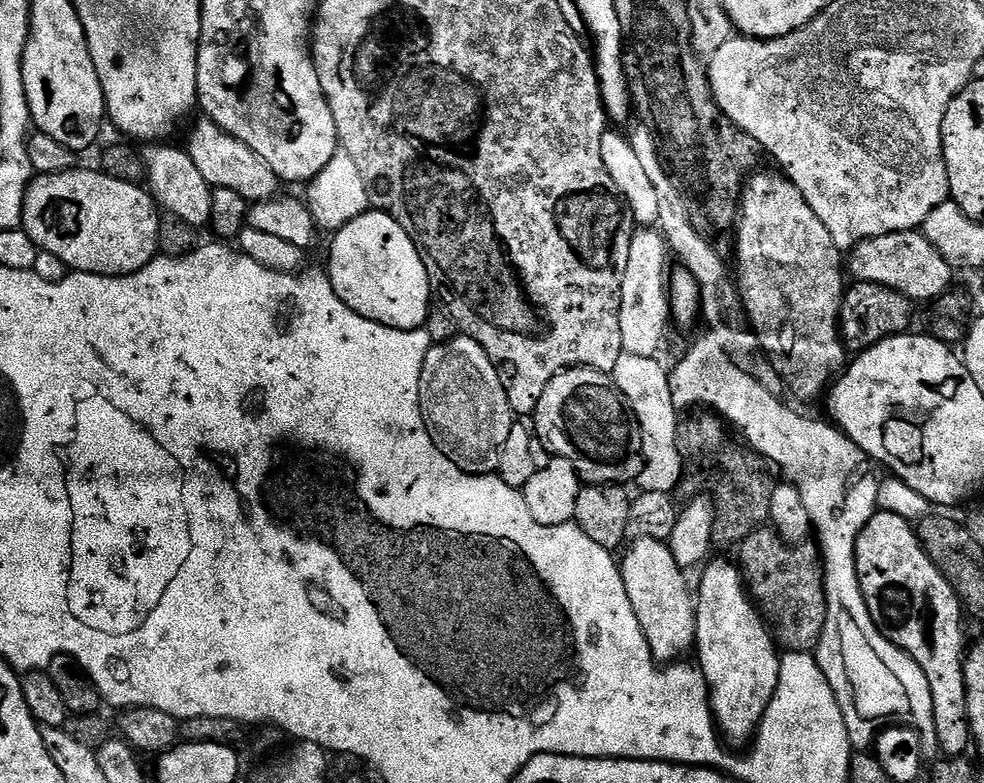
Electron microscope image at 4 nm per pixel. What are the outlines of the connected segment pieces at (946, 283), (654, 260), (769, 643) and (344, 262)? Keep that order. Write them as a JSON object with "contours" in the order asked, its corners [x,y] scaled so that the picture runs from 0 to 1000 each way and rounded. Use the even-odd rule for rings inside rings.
{"contours":[[[[928,294],[925,296],[910,296],[909,299],[896,299],[892,304],[878,307],[875,312],[865,318],[860,327],[860,342],[863,349],[870,351],[871,359],[879,363],[891,363],[898,365],[910,373],[915,373],[928,386],[940,383],[946,386],[956,378],[958,373],[964,372],[968,367],[967,352],[970,344],[949,319],[949,314],[939,303],[938,295]]],[[[650,294],[640,309],[640,332],[630,377],[630,415],[635,450],[649,455],[668,453],[675,423],[681,415],[681,323],[675,303],[667,294]]],[[[726,715],[714,727],[716,731],[711,741],[711,756],[709,751],[705,761],[705,833],[711,837],[709,852],[715,861],[715,870],[720,872],[729,931],[737,946],[745,945],[748,950],[759,951],[772,928],[783,891],[787,891],[793,865],[794,834],[775,787],[756,750],[751,724],[747,719]]],[[[375,268],[360,278],[350,291],[342,295],[336,304],[337,323],[333,327],[331,346],[333,356],[337,360],[337,369],[343,375],[360,401],[372,406],[376,411],[384,411],[393,419],[403,419],[420,424],[422,419],[431,419],[435,413],[437,392],[435,387],[440,387],[439,367],[433,350],[433,340],[429,340],[429,330],[421,314],[421,309],[396,278],[391,271]]]]}

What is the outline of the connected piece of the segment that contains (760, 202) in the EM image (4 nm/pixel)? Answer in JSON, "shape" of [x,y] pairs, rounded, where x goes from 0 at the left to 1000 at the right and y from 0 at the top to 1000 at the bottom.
{"shape":[[[769,217],[759,226],[752,248],[752,258],[748,280],[746,282],[746,298],[748,296],[748,342],[746,337],[746,356],[748,367],[752,370],[752,384],[756,388],[759,413],[767,424],[772,446],[780,453],[780,461],[787,467],[787,473],[797,484],[797,494],[803,502],[806,501],[813,511],[825,511],[828,506],[836,507],[839,497],[847,489],[848,481],[859,469],[860,446],[854,432],[854,392],[858,384],[860,361],[858,363],[859,344],[856,341],[856,322],[850,315],[848,304],[843,304],[843,294],[835,289],[835,278],[827,273],[827,268],[815,253],[815,248],[804,235],[800,225],[792,218],[776,220]]]}

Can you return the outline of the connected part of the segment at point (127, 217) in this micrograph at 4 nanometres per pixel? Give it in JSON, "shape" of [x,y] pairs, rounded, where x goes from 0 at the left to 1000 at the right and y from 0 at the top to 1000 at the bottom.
{"shape":[[[84,212],[72,215],[70,220],[63,222],[38,223],[24,249],[22,290],[42,322],[50,322],[63,330],[63,335],[67,335],[73,347],[130,352],[144,345],[161,326],[165,276],[153,244],[145,239],[142,241],[130,230],[133,229],[123,227],[106,217],[92,220]]]}

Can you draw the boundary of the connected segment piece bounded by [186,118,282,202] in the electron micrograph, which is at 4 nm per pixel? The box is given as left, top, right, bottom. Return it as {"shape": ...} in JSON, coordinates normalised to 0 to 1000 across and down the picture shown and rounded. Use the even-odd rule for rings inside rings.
{"shape":[[[203,151],[203,155],[196,161],[195,170],[191,174],[191,184],[189,183],[189,193],[197,212],[201,212],[205,227],[209,227],[209,232],[216,240],[239,243],[253,258],[282,254],[286,244],[284,240],[287,239],[287,231],[278,222],[278,217],[274,217],[272,208],[262,202],[262,197],[258,197],[254,186],[250,186],[245,179],[223,163],[213,152]]]}

